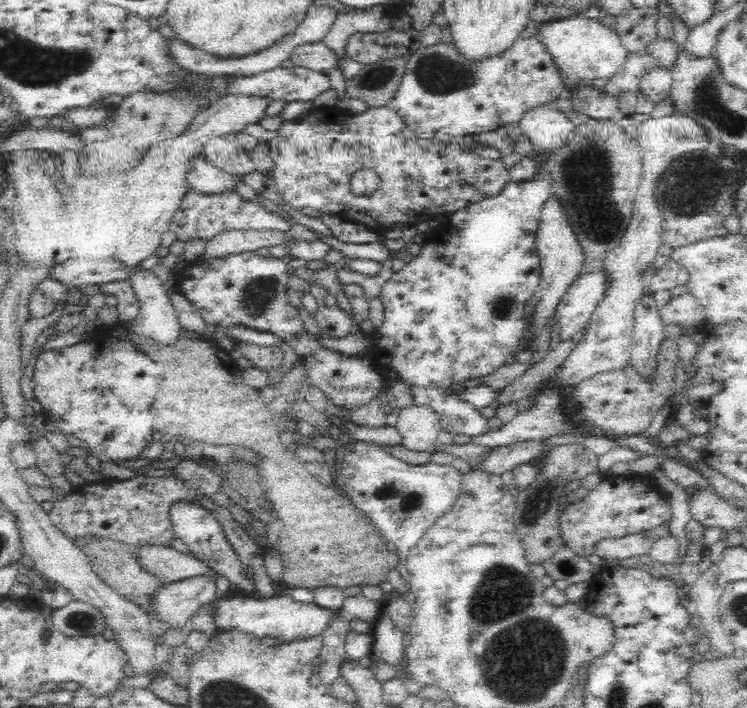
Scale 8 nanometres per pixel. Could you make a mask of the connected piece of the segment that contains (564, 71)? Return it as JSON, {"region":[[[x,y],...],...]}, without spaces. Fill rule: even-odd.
{"region":[[[570,18],[548,22],[540,28],[537,38],[546,47],[553,64],[563,77],[572,76],[579,80],[610,79],[622,68],[628,56],[617,31],[602,24],[601,19]]]}

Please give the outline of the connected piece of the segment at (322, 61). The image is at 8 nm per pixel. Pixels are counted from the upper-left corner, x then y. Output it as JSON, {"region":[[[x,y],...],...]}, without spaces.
{"region":[[[322,41],[302,44],[292,50],[289,64],[328,75],[333,68],[338,67],[337,58],[332,50],[328,49]]]}

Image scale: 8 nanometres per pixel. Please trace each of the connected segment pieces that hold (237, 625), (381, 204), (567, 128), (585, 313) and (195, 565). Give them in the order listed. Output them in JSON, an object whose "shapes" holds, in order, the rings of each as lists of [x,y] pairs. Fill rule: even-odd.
{"shapes":[[[[284,591],[272,600],[254,600],[254,598],[230,598],[223,600],[222,595],[212,603],[216,606],[214,621],[217,628],[233,628],[258,638],[272,636],[280,642],[289,643],[312,638],[322,634],[325,628],[340,616],[339,610],[322,609],[318,604],[310,602],[302,604],[295,602]]],[[[390,107],[368,108],[360,114],[345,117],[345,121],[338,124],[318,124],[308,120],[296,124],[283,122],[277,131],[278,136],[269,141],[269,151],[275,164],[272,177],[284,198],[282,204],[293,205],[302,214],[314,218],[324,212],[362,223],[379,232],[396,224],[424,226],[430,218],[442,218],[470,204],[497,196],[511,181],[509,169],[500,159],[462,152],[445,139],[418,139]],[[362,168],[372,168],[380,178],[378,189],[369,196],[355,196],[348,184],[350,176]]],[[[542,104],[526,110],[518,125],[535,148],[557,151],[569,142],[576,120],[560,105]]],[[[602,270],[580,275],[569,286],[554,314],[560,343],[576,339],[583,332],[605,292],[606,275]]],[[[141,546],[138,549],[138,561],[148,573],[166,581],[174,583],[189,577],[202,576],[211,569],[193,555],[182,554],[174,548],[166,546]]]]}

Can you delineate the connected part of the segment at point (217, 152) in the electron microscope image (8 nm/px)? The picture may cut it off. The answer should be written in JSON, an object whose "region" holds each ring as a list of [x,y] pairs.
{"region":[[[234,132],[212,138],[205,144],[201,155],[233,177],[246,177],[256,171],[248,152],[238,143],[237,133]]]}

